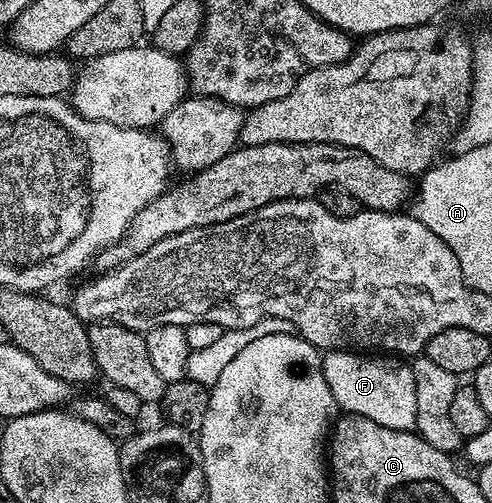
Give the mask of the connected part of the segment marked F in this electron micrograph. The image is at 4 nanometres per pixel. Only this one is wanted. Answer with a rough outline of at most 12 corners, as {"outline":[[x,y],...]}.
{"outline":[[328,351],[325,382],[344,413],[415,428],[410,363]]}

